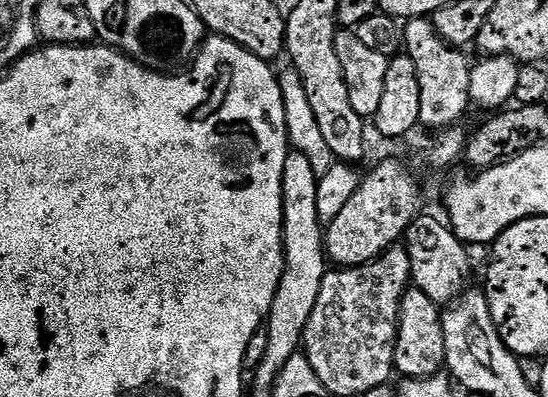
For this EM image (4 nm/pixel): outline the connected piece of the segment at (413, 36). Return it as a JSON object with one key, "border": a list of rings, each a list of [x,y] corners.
{"border":[[[410,18],[403,26],[403,50],[415,63],[419,76],[419,123],[422,127],[444,132],[456,127],[457,122],[471,110],[471,62],[456,46],[449,46],[435,32],[429,18]]]}

